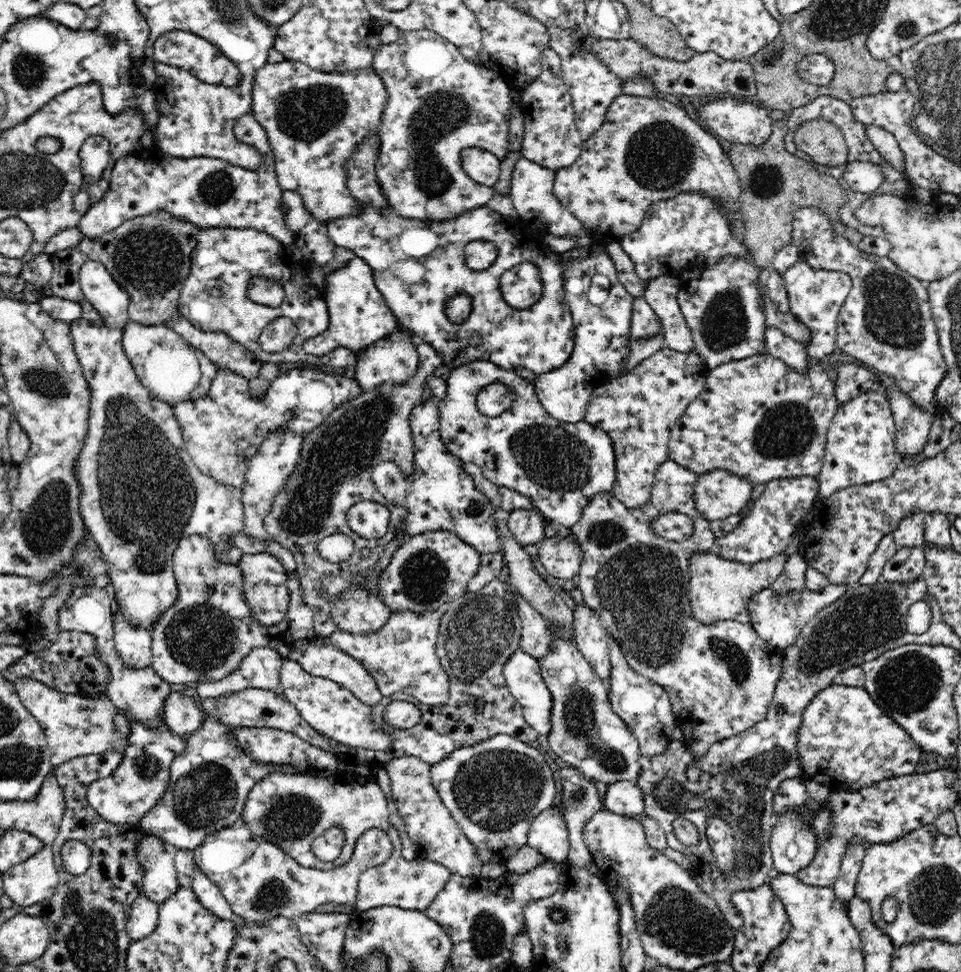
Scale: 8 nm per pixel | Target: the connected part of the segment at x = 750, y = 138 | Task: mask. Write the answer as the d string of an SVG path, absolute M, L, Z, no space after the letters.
M716 98L697 108L698 115L706 126L723 141L724 144L745 144L759 148L764 146L773 132L773 120L764 107L759 107L750 101L740 101L734 98Z

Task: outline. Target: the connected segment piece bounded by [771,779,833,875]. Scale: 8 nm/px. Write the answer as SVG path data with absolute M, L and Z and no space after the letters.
M806 779L805 786L809 795L806 804L786 810L784 814L778 817L777 824L772 829L771 854L775 873L795 875L798 871L806 868L818 854L819 837L815 836L814 833L815 817L821 809L824 810L824 806L827 805L833 790L823 784L814 782L812 779Z

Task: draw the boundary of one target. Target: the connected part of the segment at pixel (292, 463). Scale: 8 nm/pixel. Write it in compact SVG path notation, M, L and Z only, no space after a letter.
M270 430L260 448L257 449L256 454L248 460L248 466L245 469L244 488L240 490L240 498L244 507L244 524L240 532L266 543L266 551L280 560L286 572L293 573L297 571L297 564L293 554L287 548L284 548L279 541L270 538L263 527L265 516L272 506L273 497L281 490L281 486L288 480L288 476L296 469L296 466L298 466L297 461L300 460L300 457L298 458L300 456L300 452L298 452L300 442L286 442L286 438L284 438L286 431L288 430Z

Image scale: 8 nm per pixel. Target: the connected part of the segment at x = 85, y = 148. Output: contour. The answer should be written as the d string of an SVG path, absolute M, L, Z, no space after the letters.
M98 135L85 138L79 155L85 182L98 182L111 158L108 139Z

